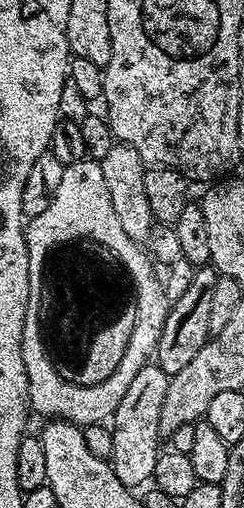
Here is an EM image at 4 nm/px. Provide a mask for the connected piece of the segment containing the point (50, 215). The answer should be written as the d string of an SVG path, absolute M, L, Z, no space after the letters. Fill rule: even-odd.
M86 159L66 165L63 179L59 187L55 187L51 207L47 207L43 215L28 218L25 242L29 252L29 289L21 346L23 367L27 371L30 410L36 416L38 413L45 417L41 419L71 421L82 427L108 422L123 400L127 387L131 387L131 379L135 379L144 365L150 364L159 343L171 304L165 297L162 278L159 273L157 277L158 270L148 252L133 241L119 224L119 218L111 208L111 191L107 191L107 182L96 160ZM125 313L133 313L136 319L133 319L135 327L132 328L123 359L103 383L96 384L92 389L89 381L81 381L81 373L85 373L85 361L89 361L89 353L93 353L93 341L97 341L109 325L117 325Z

